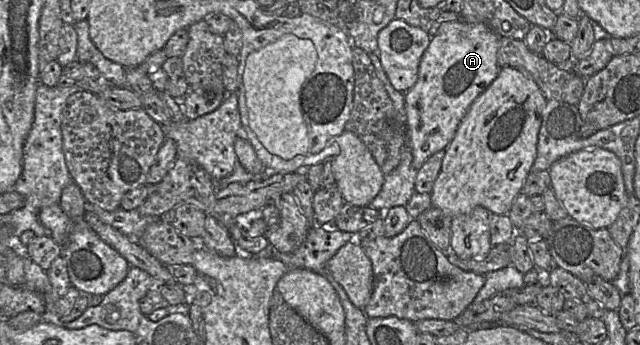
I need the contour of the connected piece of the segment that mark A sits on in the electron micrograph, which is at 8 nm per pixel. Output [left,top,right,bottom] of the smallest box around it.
[404,20,500,170]

